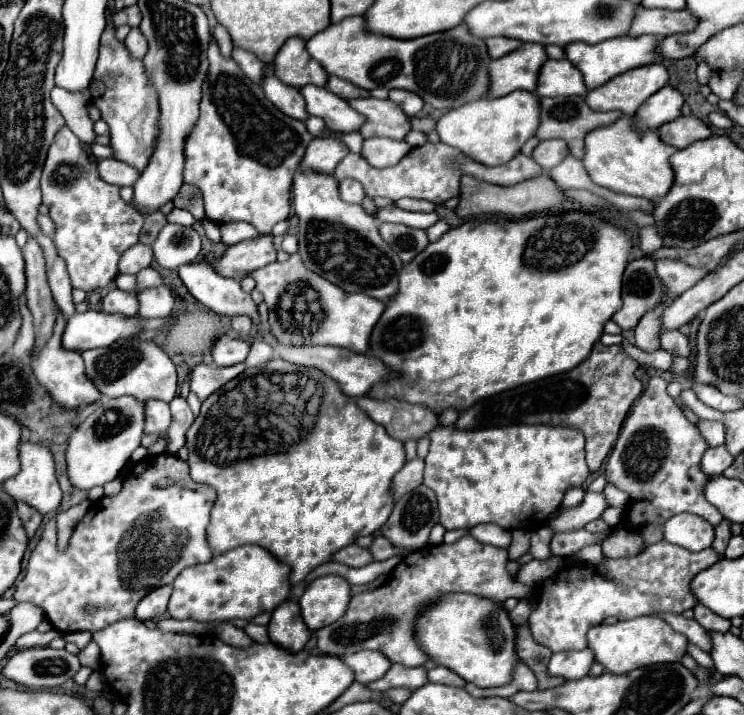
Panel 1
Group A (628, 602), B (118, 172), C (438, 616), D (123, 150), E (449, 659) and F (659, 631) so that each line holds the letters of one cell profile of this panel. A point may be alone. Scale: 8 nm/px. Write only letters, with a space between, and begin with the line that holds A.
A
B
C E
D
F

